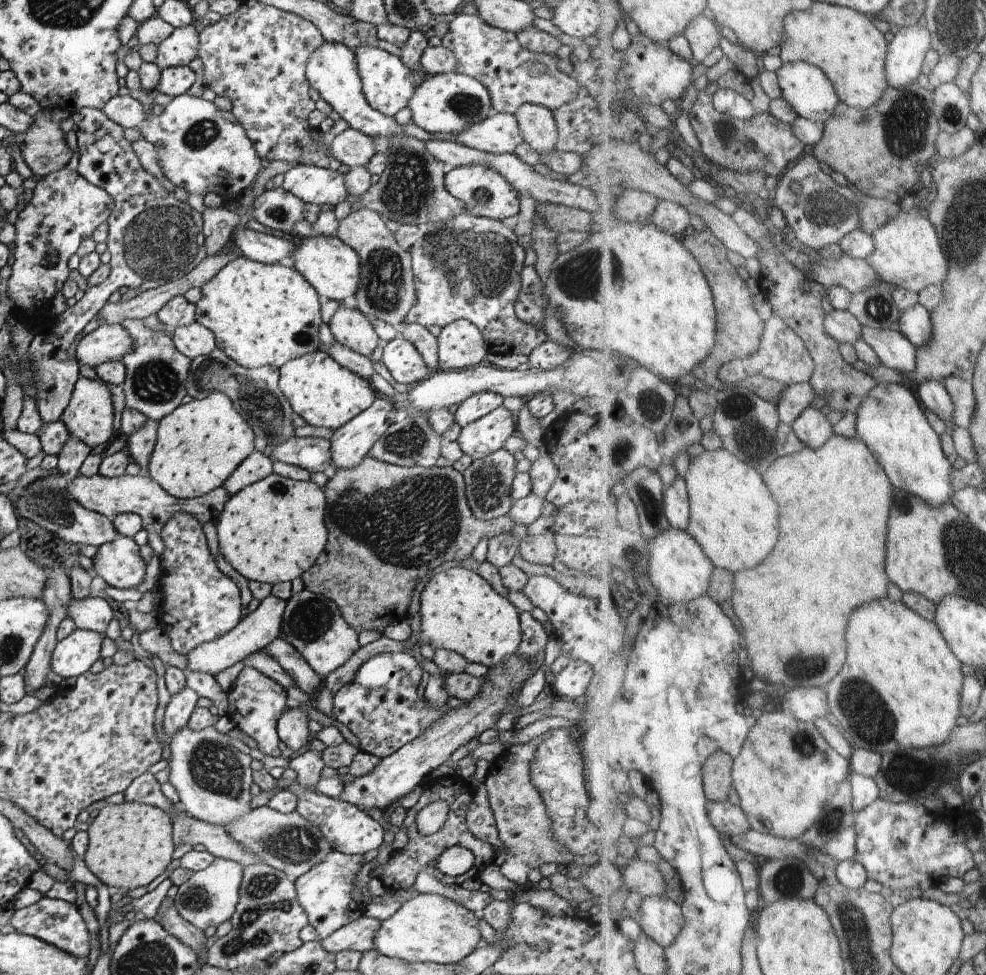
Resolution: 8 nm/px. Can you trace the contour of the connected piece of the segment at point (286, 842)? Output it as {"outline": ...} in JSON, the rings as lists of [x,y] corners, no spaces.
{"outline":[[[267,806],[260,807],[230,822],[225,831],[230,840],[242,846],[244,852],[256,856],[262,865],[282,871],[290,882],[308,872],[312,866],[324,860],[328,852],[333,851],[330,842],[320,832],[320,828],[310,824],[298,811],[282,814]]]}

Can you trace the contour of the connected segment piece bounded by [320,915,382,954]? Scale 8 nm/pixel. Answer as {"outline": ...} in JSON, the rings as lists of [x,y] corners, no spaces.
{"outline":[[[364,915],[360,920],[354,920],[348,926],[336,930],[332,936],[321,939],[320,944],[322,948],[326,948],[326,952],[334,952],[334,954],[352,950],[370,952],[375,950],[374,936],[380,924],[382,920]]]}

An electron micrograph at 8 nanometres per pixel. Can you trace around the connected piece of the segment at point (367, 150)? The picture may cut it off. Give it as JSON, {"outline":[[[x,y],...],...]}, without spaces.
{"outline":[[[348,127],[346,130],[329,140],[330,156],[334,156],[342,164],[350,168],[364,166],[374,156],[374,142],[363,132]]]}

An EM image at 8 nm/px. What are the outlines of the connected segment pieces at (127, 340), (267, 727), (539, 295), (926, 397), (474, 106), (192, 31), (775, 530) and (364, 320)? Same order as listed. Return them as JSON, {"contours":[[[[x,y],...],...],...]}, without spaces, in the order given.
{"contours":[[[[108,324],[96,328],[80,342],[76,358],[80,366],[96,366],[105,362],[120,362],[134,350],[134,340],[121,324]]],[[[246,666],[228,690],[228,706],[225,715],[234,724],[234,727],[238,727],[242,732],[246,732],[248,736],[256,740],[257,750],[270,756],[279,756],[281,753],[278,749],[279,736],[276,724],[289,706],[284,689],[269,676],[258,672],[256,668]]],[[[525,266],[520,273],[521,289],[513,304],[516,316],[526,324],[534,324],[538,328],[544,326],[545,288],[536,269]]],[[[936,379],[922,383],[919,386],[919,394],[927,409],[932,409],[952,423],[956,414],[956,402],[945,381]]],[[[458,72],[429,75],[416,85],[407,104],[411,121],[430,134],[458,134],[470,124],[482,122],[494,113],[490,93],[478,80]]],[[[194,24],[175,28],[162,44],[158,45],[156,64],[161,69],[189,65],[198,52],[198,35]]],[[[725,446],[718,450],[706,449],[706,453],[696,456],[691,462],[687,479],[692,501],[692,520],[688,530],[704,545],[708,556],[722,568],[728,570],[750,570],[762,564],[778,546],[782,538],[780,522],[782,510],[778,500],[774,498],[770,486],[766,484],[764,474],[753,464],[742,460]]],[[[340,302],[339,309],[328,320],[328,328],[336,342],[366,357],[378,348],[379,336],[370,319],[351,302]]]]}

